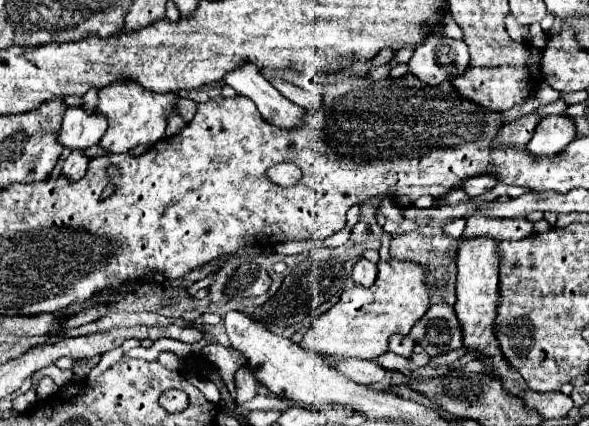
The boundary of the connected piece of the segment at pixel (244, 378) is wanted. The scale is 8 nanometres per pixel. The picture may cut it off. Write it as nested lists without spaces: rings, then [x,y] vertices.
[[[240,368],[235,374],[236,402],[242,404],[255,397],[255,376],[247,369]]]

